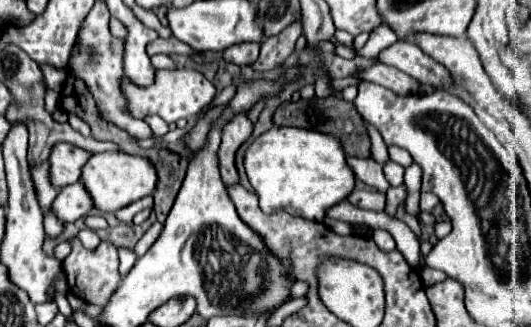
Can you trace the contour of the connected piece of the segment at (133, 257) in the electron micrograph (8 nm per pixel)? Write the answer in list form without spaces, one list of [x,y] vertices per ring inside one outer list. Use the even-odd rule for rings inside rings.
[[[119,246],[117,252],[119,252],[119,260],[121,260],[119,270],[121,270],[121,276],[125,276],[125,274],[133,268],[133,264],[137,262],[137,254],[135,254],[135,250],[131,250],[131,248],[123,248],[123,246]]]

